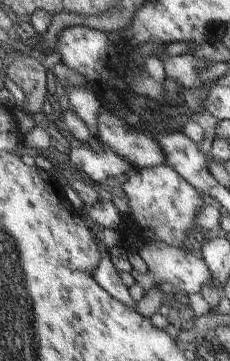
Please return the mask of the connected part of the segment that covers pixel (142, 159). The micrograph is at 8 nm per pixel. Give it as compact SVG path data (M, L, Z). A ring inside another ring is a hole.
M97 121L98 135L104 144L109 144L118 153L127 158L127 161L134 167L133 171L163 165L167 161L166 153L163 152L161 146L145 133L136 132L131 129L123 128L123 126L107 126L105 122Z

